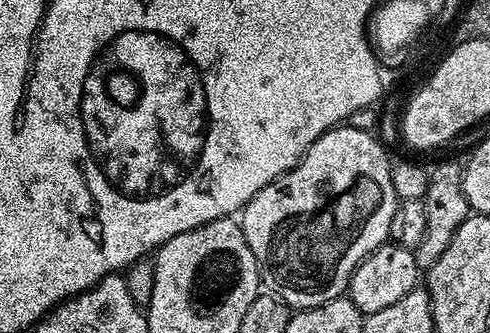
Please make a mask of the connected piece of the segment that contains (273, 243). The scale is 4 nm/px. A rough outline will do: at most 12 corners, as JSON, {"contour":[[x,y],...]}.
{"contour":[[325,129],[239,214],[293,310],[345,296],[398,198],[371,132]]}

